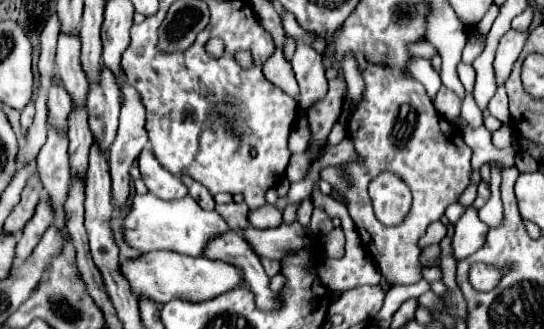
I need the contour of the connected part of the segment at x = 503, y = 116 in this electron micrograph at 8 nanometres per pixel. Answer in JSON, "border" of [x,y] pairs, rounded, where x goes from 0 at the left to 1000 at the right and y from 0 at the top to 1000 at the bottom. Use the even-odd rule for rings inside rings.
{"border":[[[917,264],[914,271],[914,289],[903,301],[903,313],[899,313],[899,343],[906,350],[906,356],[914,356],[917,368],[925,368],[925,374],[932,374],[932,368],[939,368],[939,362],[932,362],[932,283],[928,283],[928,264]]]}

